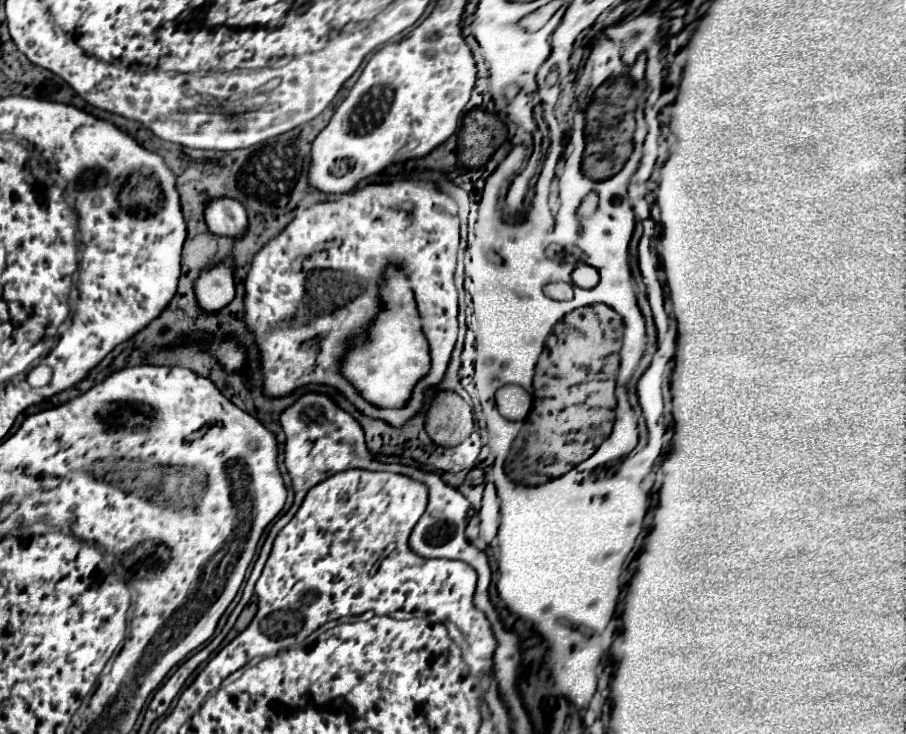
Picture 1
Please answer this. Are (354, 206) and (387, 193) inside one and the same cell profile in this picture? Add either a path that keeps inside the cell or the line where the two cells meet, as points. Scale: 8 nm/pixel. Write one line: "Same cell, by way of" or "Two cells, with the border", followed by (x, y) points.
Same cell, by way of (364, 196)

